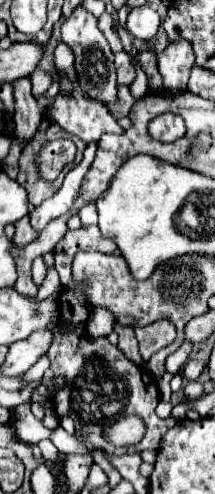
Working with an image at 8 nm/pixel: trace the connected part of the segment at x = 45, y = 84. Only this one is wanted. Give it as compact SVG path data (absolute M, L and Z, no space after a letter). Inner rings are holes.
M36 68L30 78L32 78L32 94L34 96L42 94L44 90L48 90L50 84L52 84L52 74L48 74L48 72L40 70L40 68Z

